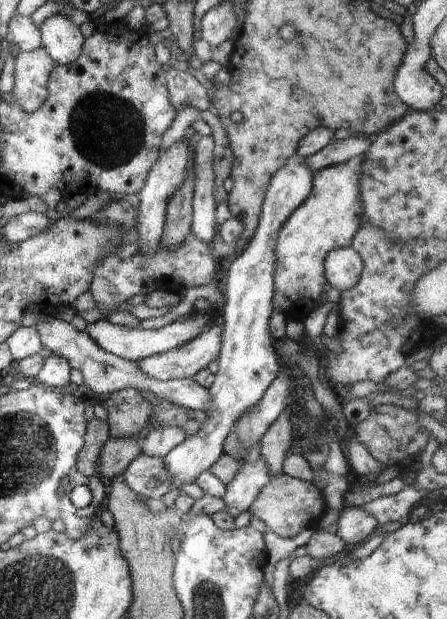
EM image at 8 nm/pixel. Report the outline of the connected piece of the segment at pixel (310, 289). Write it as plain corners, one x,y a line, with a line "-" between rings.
362,159
354,162
336,164
314,174
315,183
307,200
300,204
295,212
282,224
276,244
276,264
274,276
273,308
280,310
287,319
295,321
305,318
324,301
324,293
328,287
324,275
325,257
335,249
351,247
352,240
364,222
364,206
360,198
360,177
362,176

